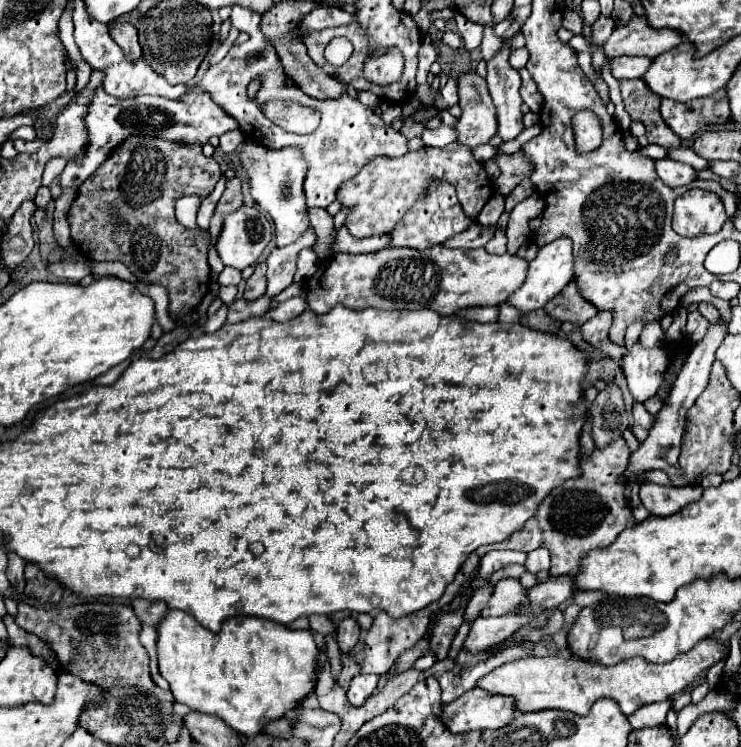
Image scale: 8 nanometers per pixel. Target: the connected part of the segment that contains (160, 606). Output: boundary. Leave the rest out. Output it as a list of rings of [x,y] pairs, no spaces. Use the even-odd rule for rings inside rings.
[[[134,598],[132,600],[132,608],[136,612],[136,616],[140,618],[142,624],[150,624],[150,626],[156,626],[158,620],[166,614],[166,602],[164,600],[158,600],[158,602],[150,602],[150,600],[144,600],[144,598]]]

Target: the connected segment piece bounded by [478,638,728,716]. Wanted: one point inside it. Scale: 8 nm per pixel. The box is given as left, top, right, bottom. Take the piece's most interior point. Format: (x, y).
(572, 683)

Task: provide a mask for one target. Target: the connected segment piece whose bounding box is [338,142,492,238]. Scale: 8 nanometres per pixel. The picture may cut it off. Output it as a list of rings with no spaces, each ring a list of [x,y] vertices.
[[[452,142],[444,148],[422,147],[415,152],[408,152],[398,158],[378,156],[362,168],[352,180],[346,180],[338,190],[338,200],[344,206],[352,206],[352,214],[346,218],[346,226],[354,238],[368,238],[374,234],[388,234],[402,220],[408,208],[414,204],[414,198],[422,196],[426,182],[430,178],[440,178],[450,182],[456,192],[462,208],[468,216],[476,218],[482,206],[492,196],[492,182],[480,162],[472,156],[472,150]]]

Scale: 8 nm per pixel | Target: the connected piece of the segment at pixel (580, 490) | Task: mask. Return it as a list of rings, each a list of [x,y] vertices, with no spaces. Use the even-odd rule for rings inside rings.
[[[624,438],[614,440],[614,444],[604,450],[594,450],[590,458],[580,458],[582,476],[566,480],[566,484],[554,488],[550,496],[540,504],[538,512],[526,522],[522,532],[516,532],[504,542],[484,545],[476,550],[478,556],[484,556],[492,550],[522,550],[532,552],[536,548],[548,548],[552,554],[550,574],[576,574],[582,560],[600,548],[608,548],[622,530],[636,524],[632,510],[626,506],[624,484],[618,484],[618,476],[626,470],[630,450]]]

